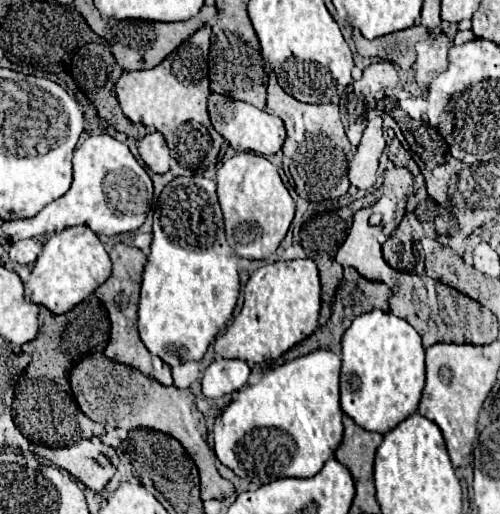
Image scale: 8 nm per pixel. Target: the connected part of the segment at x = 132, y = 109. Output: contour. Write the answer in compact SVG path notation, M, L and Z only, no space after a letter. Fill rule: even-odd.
M204 25L192 39L184 41L180 49L168 55L154 69L124 71L116 81L115 94L124 115L134 123L152 125L160 131L170 147L170 155L196 173L216 165L222 147L222 135L214 131L208 117L208 49L212 29ZM206 129L206 131L202 131Z

